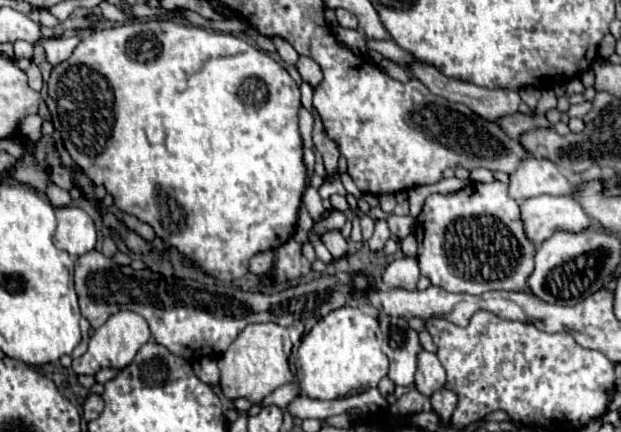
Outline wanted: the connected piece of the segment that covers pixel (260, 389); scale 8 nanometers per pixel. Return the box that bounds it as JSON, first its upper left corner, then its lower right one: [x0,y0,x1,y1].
[219,320,305,403]

